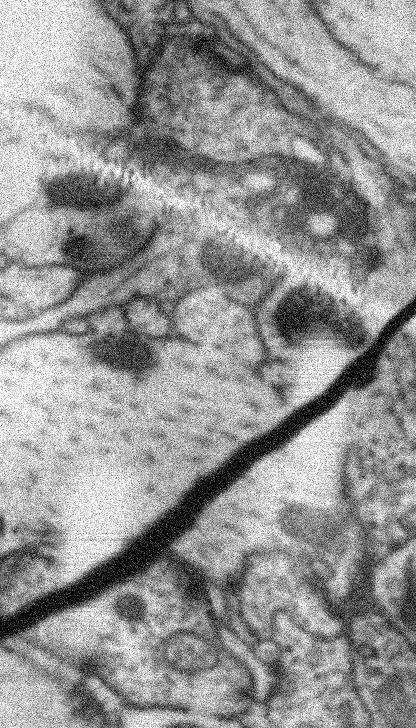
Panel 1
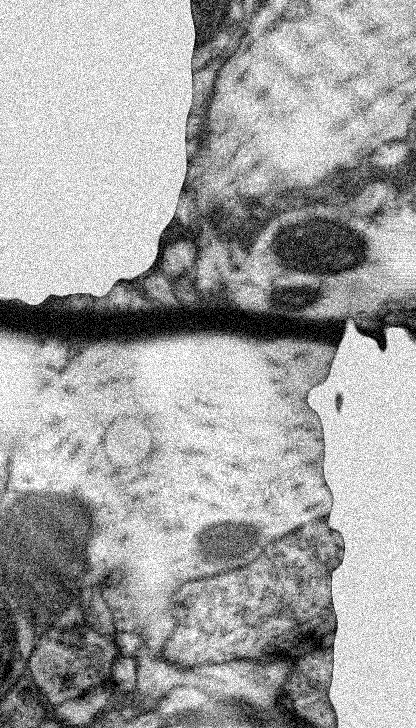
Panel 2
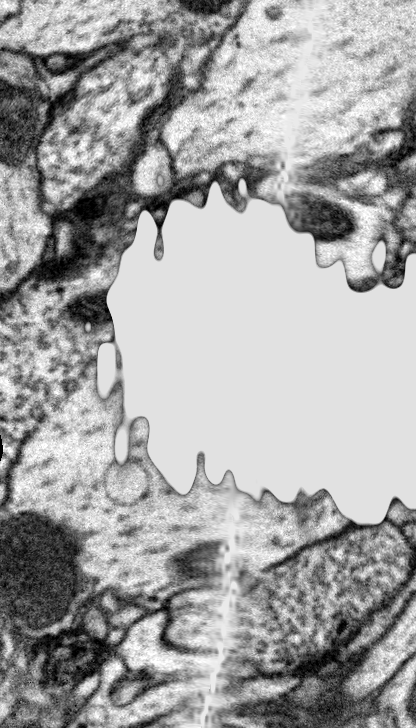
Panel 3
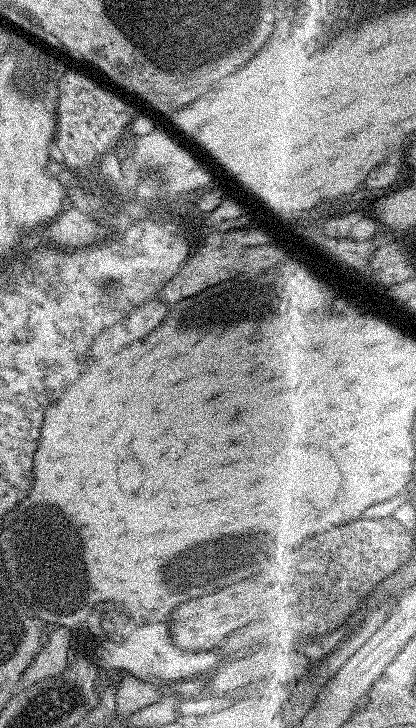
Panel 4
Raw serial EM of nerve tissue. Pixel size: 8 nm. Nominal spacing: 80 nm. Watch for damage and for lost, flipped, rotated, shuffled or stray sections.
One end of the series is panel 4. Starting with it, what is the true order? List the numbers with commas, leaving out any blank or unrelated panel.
4, 3, 2, 1

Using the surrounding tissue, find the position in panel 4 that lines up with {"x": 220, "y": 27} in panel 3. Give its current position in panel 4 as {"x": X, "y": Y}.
{"x": 225, "y": 70}

